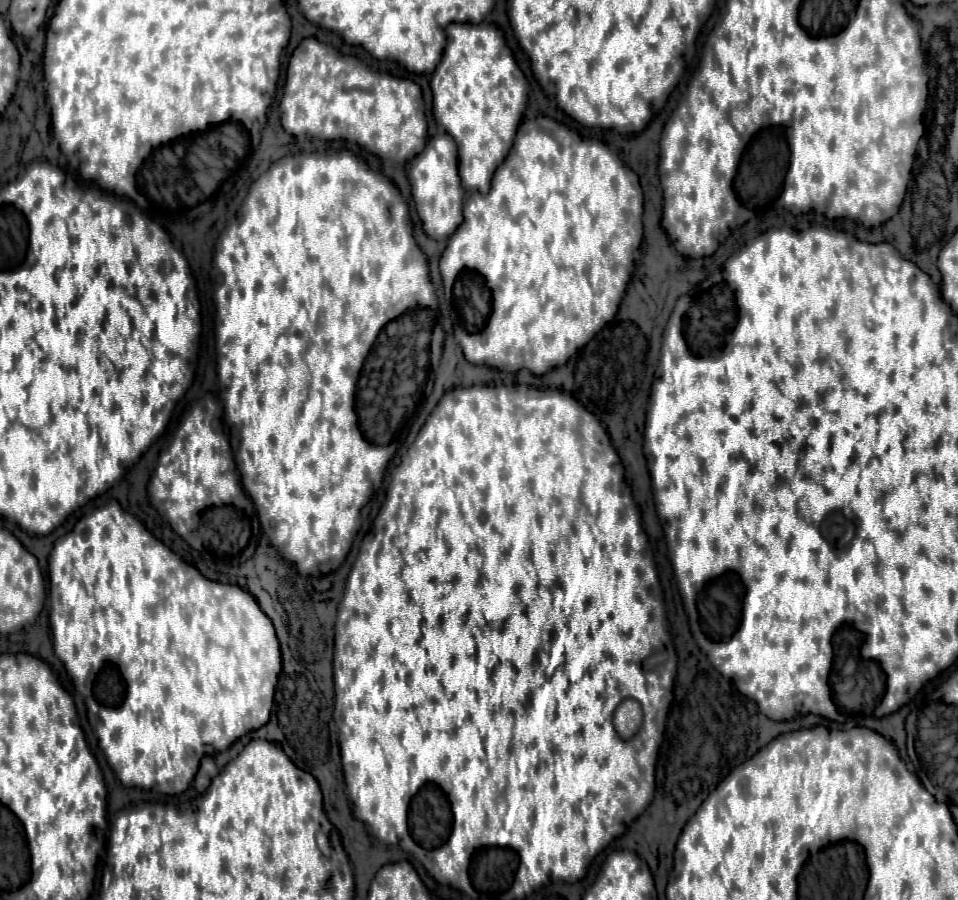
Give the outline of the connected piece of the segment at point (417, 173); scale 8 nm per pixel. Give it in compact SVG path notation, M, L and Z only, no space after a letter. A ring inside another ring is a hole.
M441 133L433 137L423 153L419 153L411 161L409 169L409 183L411 183L411 195L417 207L417 215L423 223L423 231L431 239L449 239L457 229L459 223L463 223L461 205L463 205L463 187L457 173L457 153L455 153L455 141Z

